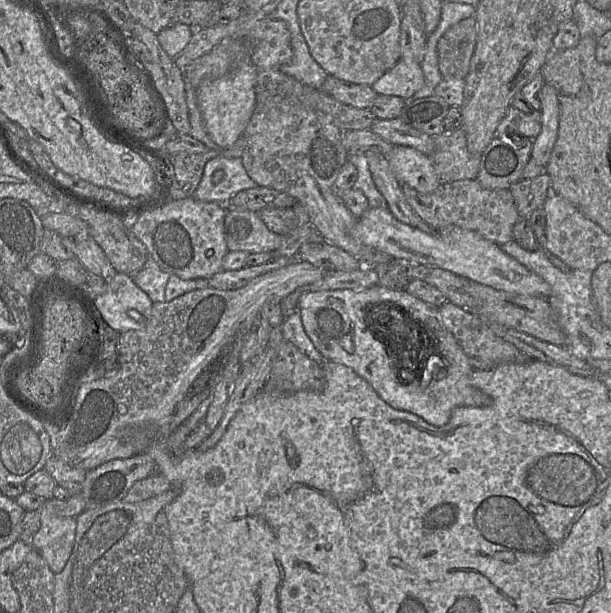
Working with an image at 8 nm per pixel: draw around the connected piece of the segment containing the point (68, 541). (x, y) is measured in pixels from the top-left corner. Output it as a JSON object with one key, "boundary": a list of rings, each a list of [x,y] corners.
{"boundary":[[[47,507],[39,509],[41,527],[33,537],[32,546],[45,559],[53,573],[60,573],[73,550],[76,518],[51,513]]]}

